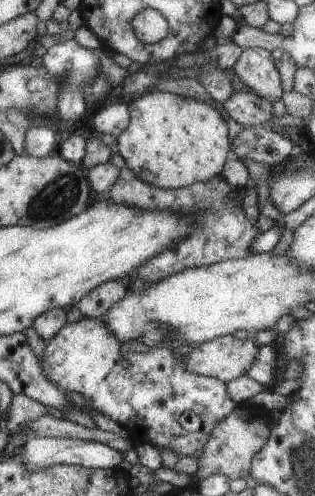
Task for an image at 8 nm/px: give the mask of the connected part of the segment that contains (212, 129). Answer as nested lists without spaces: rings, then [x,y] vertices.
[[[169,87],[151,90],[147,92],[147,94],[142,94],[139,96],[139,98],[130,101],[127,105],[130,119],[127,128],[125,128],[123,132],[120,132],[116,136],[115,142],[117,146],[117,153],[119,153],[121,158],[123,158],[125,166],[127,166],[127,168],[131,170],[133,174],[135,174],[135,178],[139,177],[141,182],[145,182],[145,184],[148,184],[149,186],[155,186],[155,188],[178,189],[190,185],[194,182],[208,181],[210,178],[213,178],[213,176],[219,175],[221,170],[223,170],[223,164],[225,164],[225,160],[227,160],[230,156],[230,143],[229,138],[227,137],[227,124],[213,106],[203,104],[203,102],[192,99],[190,97],[176,95],[170,90]]]

